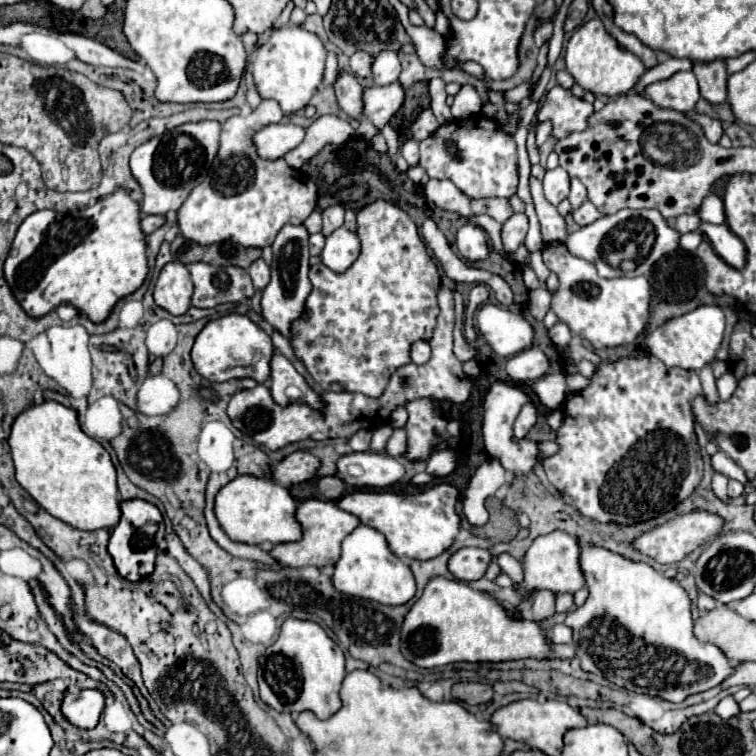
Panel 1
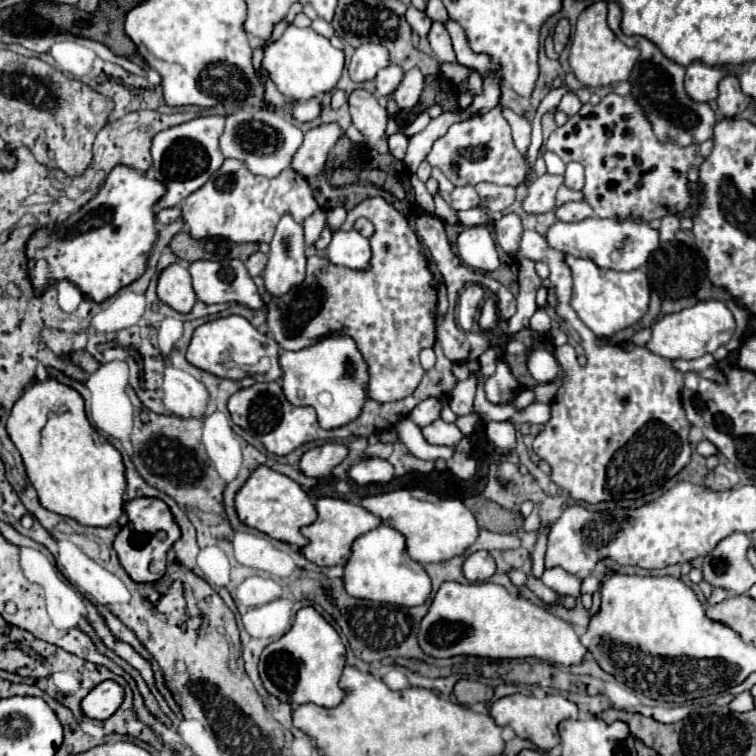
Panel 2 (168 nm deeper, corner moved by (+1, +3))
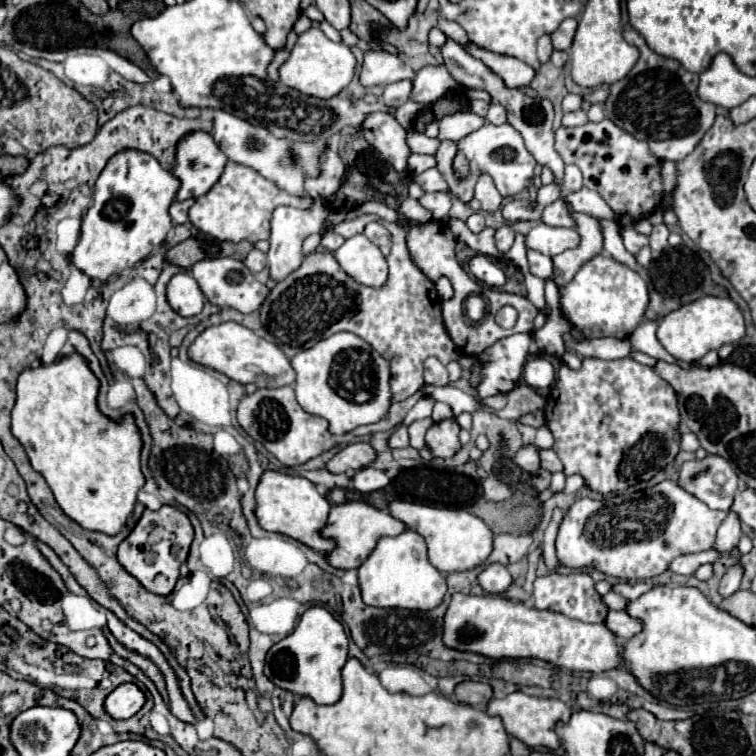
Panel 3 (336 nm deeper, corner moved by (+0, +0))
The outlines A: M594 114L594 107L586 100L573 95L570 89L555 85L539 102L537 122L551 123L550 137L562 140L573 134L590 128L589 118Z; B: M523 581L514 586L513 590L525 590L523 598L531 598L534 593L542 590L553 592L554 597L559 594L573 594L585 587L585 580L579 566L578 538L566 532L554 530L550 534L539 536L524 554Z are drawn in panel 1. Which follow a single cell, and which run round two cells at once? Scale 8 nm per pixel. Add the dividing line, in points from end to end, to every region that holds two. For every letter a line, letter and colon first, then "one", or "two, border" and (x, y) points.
A: one
B: one

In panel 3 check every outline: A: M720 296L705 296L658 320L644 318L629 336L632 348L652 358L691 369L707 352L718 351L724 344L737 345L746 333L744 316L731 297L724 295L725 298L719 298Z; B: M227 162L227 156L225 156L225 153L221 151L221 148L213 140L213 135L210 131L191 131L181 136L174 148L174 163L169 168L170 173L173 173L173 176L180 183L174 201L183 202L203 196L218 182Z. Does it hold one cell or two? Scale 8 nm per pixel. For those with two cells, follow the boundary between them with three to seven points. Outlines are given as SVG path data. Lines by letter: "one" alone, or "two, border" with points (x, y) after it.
A: two, border (657, 320), (655, 335), (658, 342), (676, 358), (683, 359), (692, 364)
B: one

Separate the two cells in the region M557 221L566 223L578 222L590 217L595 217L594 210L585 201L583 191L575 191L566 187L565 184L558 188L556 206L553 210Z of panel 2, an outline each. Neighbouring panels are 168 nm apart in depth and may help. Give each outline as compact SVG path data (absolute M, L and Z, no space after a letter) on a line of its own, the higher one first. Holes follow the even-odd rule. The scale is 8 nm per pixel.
M565 184L558 188L556 195L556 206L563 205L569 202L578 202L585 200L585 195L583 191L575 191L566 187Z
M585 200L578 202L564 203L560 206L555 206L553 210L556 213L557 221L566 223L578 222L590 217L595 217L594 210Z

